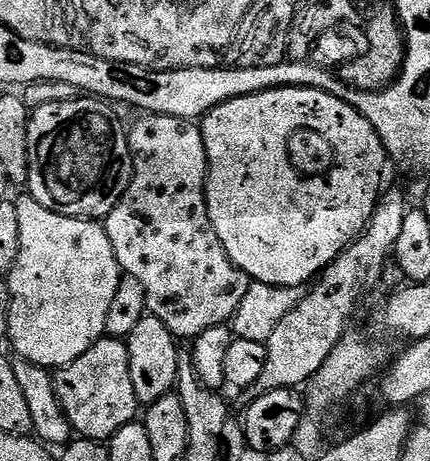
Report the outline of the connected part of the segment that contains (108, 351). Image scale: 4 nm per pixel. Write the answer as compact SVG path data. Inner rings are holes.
M102 336L91 348L87 348L87 352L83 352L83 356L79 356L79 360L60 367L53 374L53 384L59 404L67 416L67 420L73 426L74 435L105 442L112 438L115 432L119 432L119 428L123 428L128 422L134 421L138 417L139 403L135 396L135 387L131 384L129 348L120 338Z

